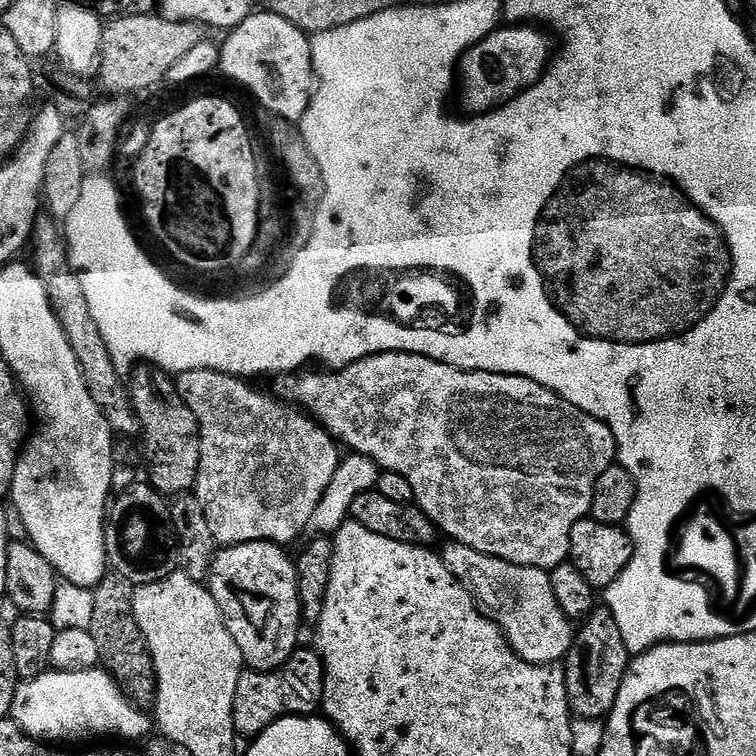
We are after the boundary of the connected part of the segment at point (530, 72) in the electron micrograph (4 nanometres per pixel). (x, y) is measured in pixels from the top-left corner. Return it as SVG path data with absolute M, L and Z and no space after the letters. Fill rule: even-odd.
M508 26L512 28L497 27L485 40L479 40L470 50L466 50L461 56L458 65L458 92L460 88L460 104L465 108L465 113L472 116L482 116L486 112L492 112L495 108L508 104L514 97L525 92L527 88L533 88L541 80L548 70L550 52L548 56L548 40L539 27L536 26Z

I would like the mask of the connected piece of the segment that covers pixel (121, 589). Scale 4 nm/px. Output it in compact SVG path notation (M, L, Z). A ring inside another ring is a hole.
M115 574L105 575L93 589L93 600L92 621L87 630L97 645L99 665L111 674L129 700L138 706L149 705L155 699L155 672L134 618L131 587Z

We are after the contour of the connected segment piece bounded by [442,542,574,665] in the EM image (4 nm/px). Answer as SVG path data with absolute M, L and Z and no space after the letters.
M455 542L445 545L442 551L445 567L472 596L477 608L500 628L518 658L531 664L555 665L563 661L574 639L574 624L558 606L545 569L514 566Z

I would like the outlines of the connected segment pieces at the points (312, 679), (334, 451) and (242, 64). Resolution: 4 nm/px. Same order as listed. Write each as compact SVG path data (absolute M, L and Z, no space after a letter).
M297 647L290 659L273 672L241 672L232 710L237 737L255 738L283 716L310 716L323 705L324 664L315 647L304 647Z
M190 370L179 373L175 377L176 391L186 402L186 406L194 414L194 418L200 427L200 461L198 462L198 474L196 475L196 487L194 494L200 503L200 513L204 516L206 526L210 530L213 541L217 545L245 544L246 542L270 542L288 546L291 540L296 540L300 535L305 535L310 517L314 514L318 502L322 502L322 494L326 494L326 486L330 486L330 478L334 478L334 470L338 470L342 459L341 449L332 439L327 430L321 428L312 418L301 412L295 406L289 406L273 395L267 396L256 388L251 388L247 379L238 376L227 376L225 372L214 370Z
M256 10L225 36L228 37L225 38L224 44L219 45L219 71L224 71L234 83L241 84L266 111L277 116L277 121L299 122L310 106L314 91L312 46L306 33L290 22L278 18L278 14Z

